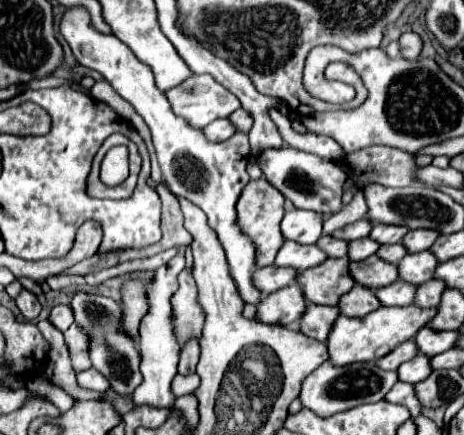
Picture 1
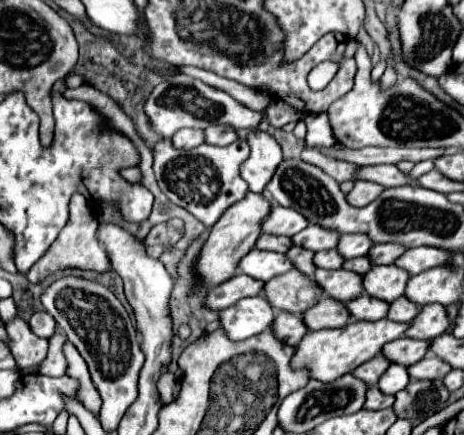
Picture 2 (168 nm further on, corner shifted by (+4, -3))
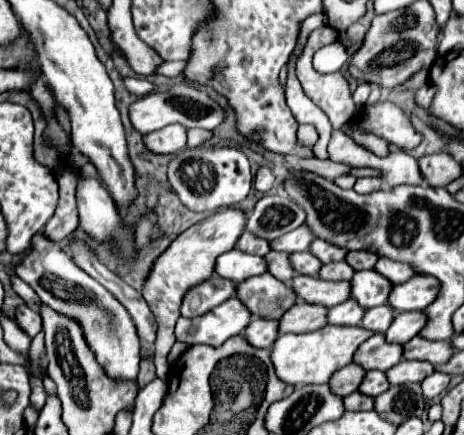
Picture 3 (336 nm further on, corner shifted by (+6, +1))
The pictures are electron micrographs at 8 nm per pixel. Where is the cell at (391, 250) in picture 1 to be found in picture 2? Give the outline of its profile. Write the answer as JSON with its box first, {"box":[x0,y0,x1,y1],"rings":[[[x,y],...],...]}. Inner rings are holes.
{"box":[343,256,371,274],"rings":[[[359,256],[359,258],[343,262],[343,270],[353,270],[357,274],[365,274],[369,268],[371,268],[371,262],[367,260],[367,256]]]}

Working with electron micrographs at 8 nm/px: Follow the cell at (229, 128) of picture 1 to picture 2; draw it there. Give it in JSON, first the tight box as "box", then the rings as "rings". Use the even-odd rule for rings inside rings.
{"box":[171,130,203,150],"rings":[[[179,130],[171,136],[171,142],[175,148],[183,148],[183,150],[191,150],[195,146],[203,144],[203,130]]]}

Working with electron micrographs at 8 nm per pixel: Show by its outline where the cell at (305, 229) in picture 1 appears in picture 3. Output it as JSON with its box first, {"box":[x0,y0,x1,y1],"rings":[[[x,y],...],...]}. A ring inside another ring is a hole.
{"box":[237,232,271,256],"rings":[[[243,232],[243,234],[241,234],[241,238],[239,238],[239,242],[237,242],[237,248],[243,250],[243,252],[247,252],[247,254],[257,254],[257,256],[267,254],[267,252],[271,250],[269,242],[265,242],[263,238],[257,238],[257,236],[251,234],[251,232]]]}

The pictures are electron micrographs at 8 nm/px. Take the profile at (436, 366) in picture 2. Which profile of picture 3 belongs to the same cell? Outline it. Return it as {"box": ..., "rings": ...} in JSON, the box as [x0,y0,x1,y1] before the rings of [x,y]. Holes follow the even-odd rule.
{"box":[387,360,435,386],"rings":[[[401,360],[397,366],[387,370],[387,378],[393,386],[397,384],[409,384],[409,382],[423,382],[429,374],[435,372],[435,366],[431,362],[421,360]]]}

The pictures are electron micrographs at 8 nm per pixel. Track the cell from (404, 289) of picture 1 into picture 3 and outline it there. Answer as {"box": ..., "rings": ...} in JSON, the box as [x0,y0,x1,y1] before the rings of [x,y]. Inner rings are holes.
{"box":[329,298,365,326],"rings":[[[349,298],[347,302],[329,308],[329,324],[337,324],[337,326],[357,326],[361,324],[361,318],[365,316],[365,310],[361,310],[361,306],[357,306],[357,302],[353,302],[353,298]]]}

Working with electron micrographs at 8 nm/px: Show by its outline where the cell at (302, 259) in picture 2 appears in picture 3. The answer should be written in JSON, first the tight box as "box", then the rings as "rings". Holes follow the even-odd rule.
{"box":[265,250,293,284],"rings":[[[271,250],[265,256],[265,260],[267,260],[267,270],[275,278],[279,278],[281,282],[287,282],[287,284],[291,282],[291,278],[293,278],[293,266],[289,266],[289,254],[281,254],[281,252]]]}

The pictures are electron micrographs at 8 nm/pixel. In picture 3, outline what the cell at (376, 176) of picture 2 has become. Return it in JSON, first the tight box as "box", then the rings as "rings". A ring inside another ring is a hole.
{"box":[301,158,353,180],"rings":[[[307,158],[307,160],[301,160],[301,168],[303,170],[309,170],[309,172],[315,172],[323,178],[329,178],[329,180],[335,180],[337,176],[345,176],[349,174],[353,168],[351,166],[345,166],[341,162],[333,162],[333,160],[319,160],[319,158]]]}

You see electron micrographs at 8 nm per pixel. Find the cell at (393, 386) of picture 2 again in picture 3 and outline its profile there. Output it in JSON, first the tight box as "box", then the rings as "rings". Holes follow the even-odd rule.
{"box":[359,370,389,396],"rings":[[[371,370],[371,372],[367,372],[365,374],[365,380],[361,382],[361,386],[359,386],[359,390],[363,392],[363,394],[369,394],[369,396],[379,396],[381,392],[385,392],[389,388],[389,380],[385,378],[385,372],[381,372],[381,370]]]}

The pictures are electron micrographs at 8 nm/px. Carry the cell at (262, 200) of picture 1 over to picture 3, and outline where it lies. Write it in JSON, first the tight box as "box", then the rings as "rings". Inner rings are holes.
{"box":[143,208,245,378],"rings":[[[225,208],[219,210],[215,214],[211,214],[209,218],[193,224],[191,228],[187,228],[183,234],[177,236],[177,240],[157,258],[153,272],[143,288],[143,298],[147,300],[151,312],[155,314],[155,320],[159,324],[157,330],[157,338],[153,344],[155,350],[155,368],[157,368],[157,376],[159,378],[167,378],[169,372],[169,362],[167,362],[167,354],[171,350],[171,346],[175,344],[175,334],[173,334],[173,326],[177,322],[177,318],[181,316],[179,308],[183,302],[183,296],[187,294],[189,288],[193,288],[195,284],[201,284],[205,280],[209,280],[215,272],[215,260],[219,254],[229,252],[235,248],[237,238],[241,236],[243,228],[245,228],[245,212],[239,208]]]}

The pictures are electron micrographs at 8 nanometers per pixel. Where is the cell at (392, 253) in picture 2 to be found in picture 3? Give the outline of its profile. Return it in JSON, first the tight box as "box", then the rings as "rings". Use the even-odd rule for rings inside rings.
{"box":[347,250,377,270],"rings":[[[359,250],[359,252],[349,252],[347,254],[347,262],[355,268],[355,270],[371,270],[375,268],[375,262],[377,262],[377,254],[369,252],[369,250]]]}

